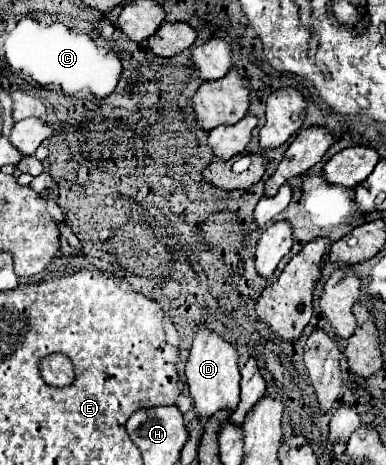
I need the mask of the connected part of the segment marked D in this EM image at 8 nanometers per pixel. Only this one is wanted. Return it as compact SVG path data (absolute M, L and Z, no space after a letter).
M200 331L192 343L190 357L186 361L186 383L194 399L194 413L198 419L210 419L222 409L226 409L230 415L240 399L240 369L236 349L212 331Z

